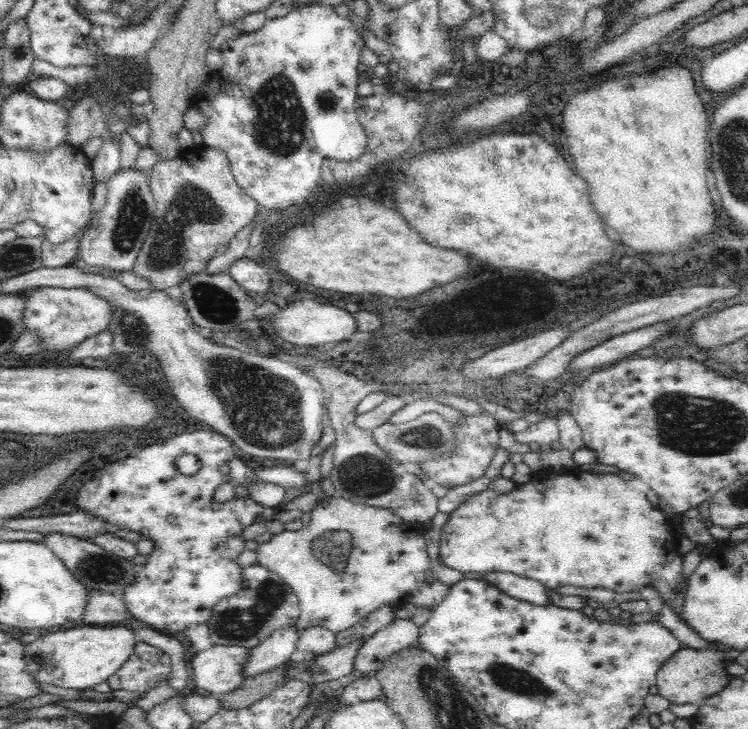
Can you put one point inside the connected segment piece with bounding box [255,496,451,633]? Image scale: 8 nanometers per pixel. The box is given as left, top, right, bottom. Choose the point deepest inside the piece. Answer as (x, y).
(389, 564)

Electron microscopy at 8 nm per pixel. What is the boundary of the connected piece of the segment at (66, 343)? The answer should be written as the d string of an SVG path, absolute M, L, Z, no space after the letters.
M61 286L38 287L26 293L23 321L26 329L33 330L42 338L39 354L64 354L70 346L78 346L88 336L106 330L111 322L113 306L85 286L62 288Z

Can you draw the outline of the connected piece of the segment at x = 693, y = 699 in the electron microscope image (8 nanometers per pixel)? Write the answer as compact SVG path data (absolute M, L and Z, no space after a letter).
M680 647L680 650L676 651L676 654L673 654L662 666L657 673L656 678L656 687L658 687L658 693L663 698L666 698L666 701L670 702L673 705L685 705L685 704L699 704L702 700L707 697L716 695L720 693L729 683L727 678L727 673L725 672L724 666L720 664L721 658L732 659L730 655L725 655L718 653L712 649L706 649L703 651L696 651L692 648L683 648Z

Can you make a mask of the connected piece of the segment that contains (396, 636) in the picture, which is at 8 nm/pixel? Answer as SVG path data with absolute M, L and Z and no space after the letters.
M395 618L362 642L352 660L354 673L359 675L378 671L384 660L416 640L419 640L419 626L412 622L412 618Z

